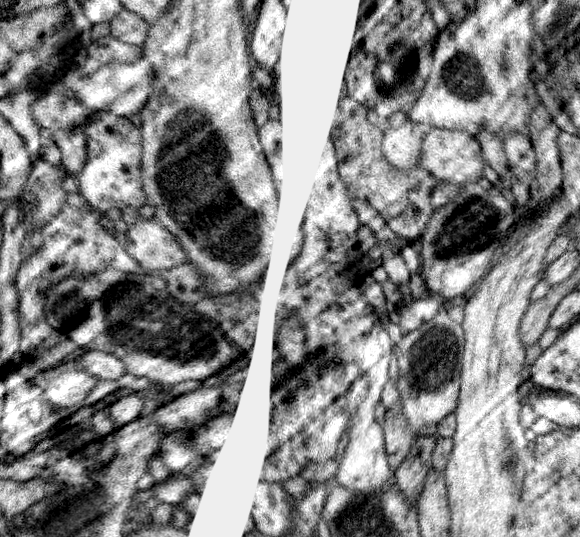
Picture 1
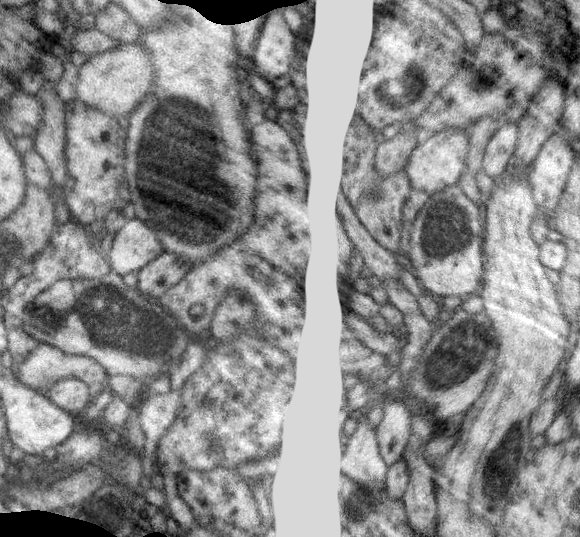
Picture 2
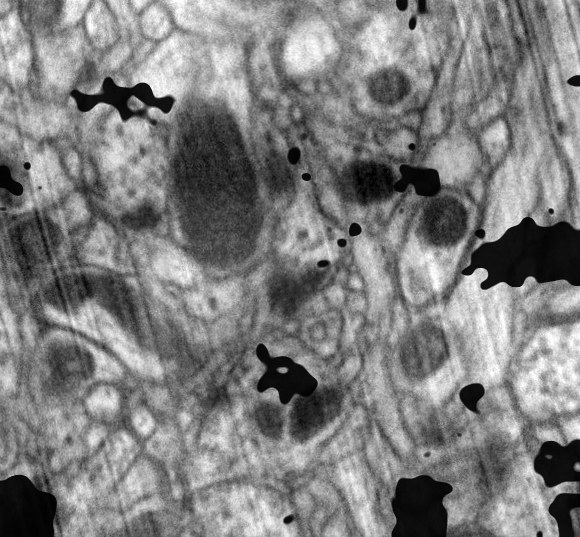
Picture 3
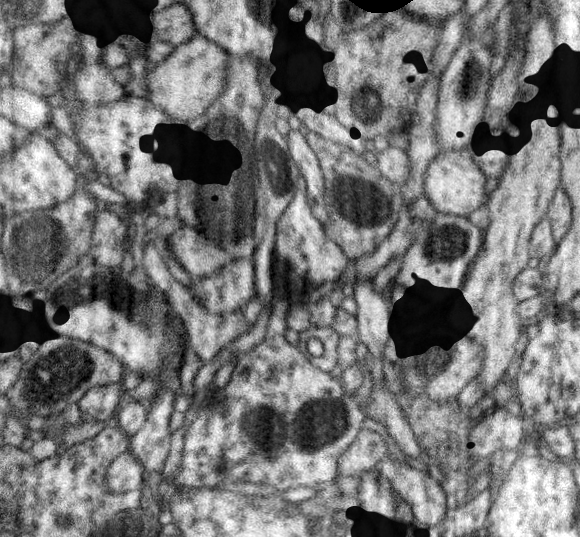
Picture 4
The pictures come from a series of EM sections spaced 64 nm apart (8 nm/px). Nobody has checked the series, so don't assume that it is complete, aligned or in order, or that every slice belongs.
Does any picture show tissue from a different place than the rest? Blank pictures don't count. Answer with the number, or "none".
none

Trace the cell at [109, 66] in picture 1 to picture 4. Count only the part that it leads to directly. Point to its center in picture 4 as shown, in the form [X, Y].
[184, 87]

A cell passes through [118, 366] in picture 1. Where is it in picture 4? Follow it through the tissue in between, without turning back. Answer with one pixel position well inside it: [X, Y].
[60, 372]

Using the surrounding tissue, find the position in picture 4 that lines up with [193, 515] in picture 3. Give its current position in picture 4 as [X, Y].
[173, 517]

